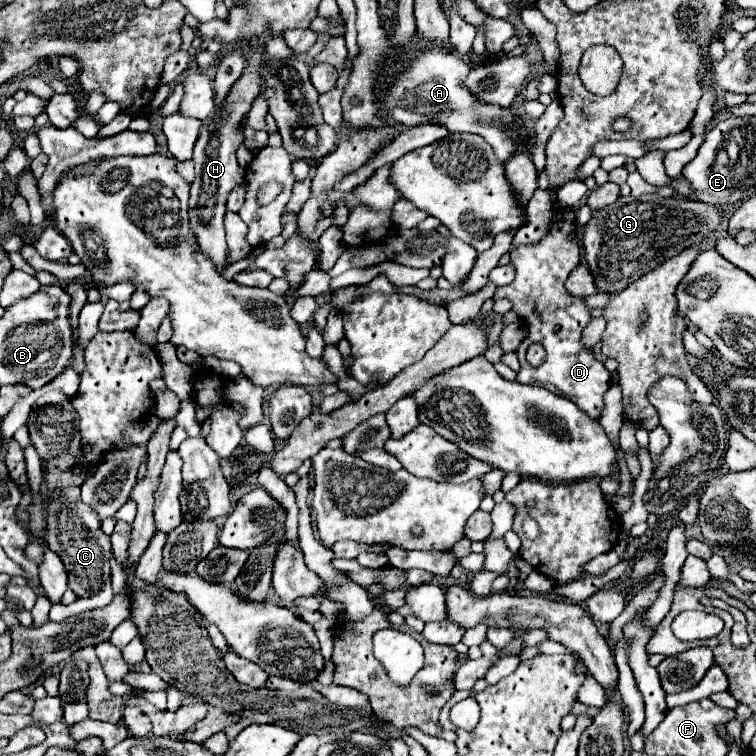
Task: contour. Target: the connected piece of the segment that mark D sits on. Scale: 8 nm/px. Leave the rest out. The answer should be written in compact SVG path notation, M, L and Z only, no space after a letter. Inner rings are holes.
M557 208L549 222L547 234L535 244L521 244L509 252L511 266L515 268L515 280L509 286L499 286L493 300L509 300L511 310L521 318L527 328L527 336L523 344L519 344L517 356L521 362L521 370L517 372L517 382L525 384L531 382L535 386L543 386L549 392L569 398L575 402L583 412L599 418L603 410L603 394L609 388L609 372L595 358L595 354L583 346L581 334L583 328L591 322L591 308L585 304L583 298L571 296L565 290L565 280L573 268L577 268L581 254L579 254L579 238L575 226L575 214L571 210ZM531 302L531 312L523 316L523 304ZM559 324L561 330L553 332L553 326ZM531 342L541 342L547 350L547 358L543 366L533 368L525 360L525 352Z

